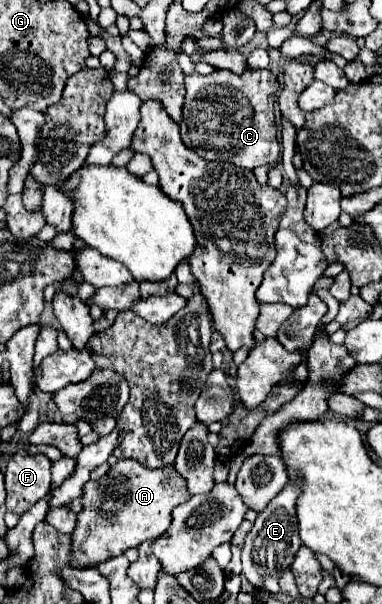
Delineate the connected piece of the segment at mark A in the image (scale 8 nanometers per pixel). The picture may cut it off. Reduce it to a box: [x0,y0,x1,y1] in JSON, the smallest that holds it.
[71,460,191,568]

